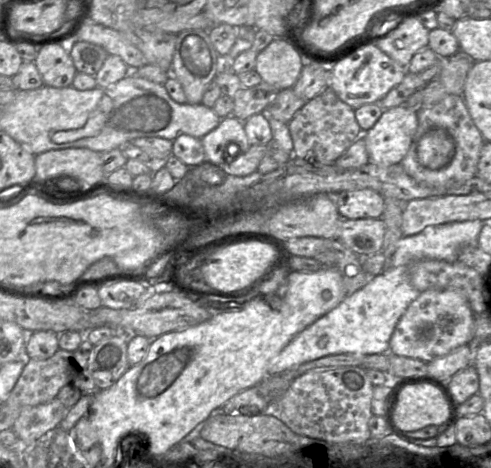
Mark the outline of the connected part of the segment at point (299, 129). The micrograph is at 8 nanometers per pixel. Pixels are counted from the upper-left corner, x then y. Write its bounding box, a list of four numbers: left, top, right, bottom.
[287,86,363,166]

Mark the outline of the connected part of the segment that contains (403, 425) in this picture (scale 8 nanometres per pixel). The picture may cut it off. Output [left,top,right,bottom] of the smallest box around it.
[393,383,448,433]

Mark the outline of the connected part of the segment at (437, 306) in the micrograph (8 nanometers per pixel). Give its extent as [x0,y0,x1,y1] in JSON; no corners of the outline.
[389,290,474,362]

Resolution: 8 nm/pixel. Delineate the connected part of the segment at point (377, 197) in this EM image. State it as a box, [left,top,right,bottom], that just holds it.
[333,189,385,219]

